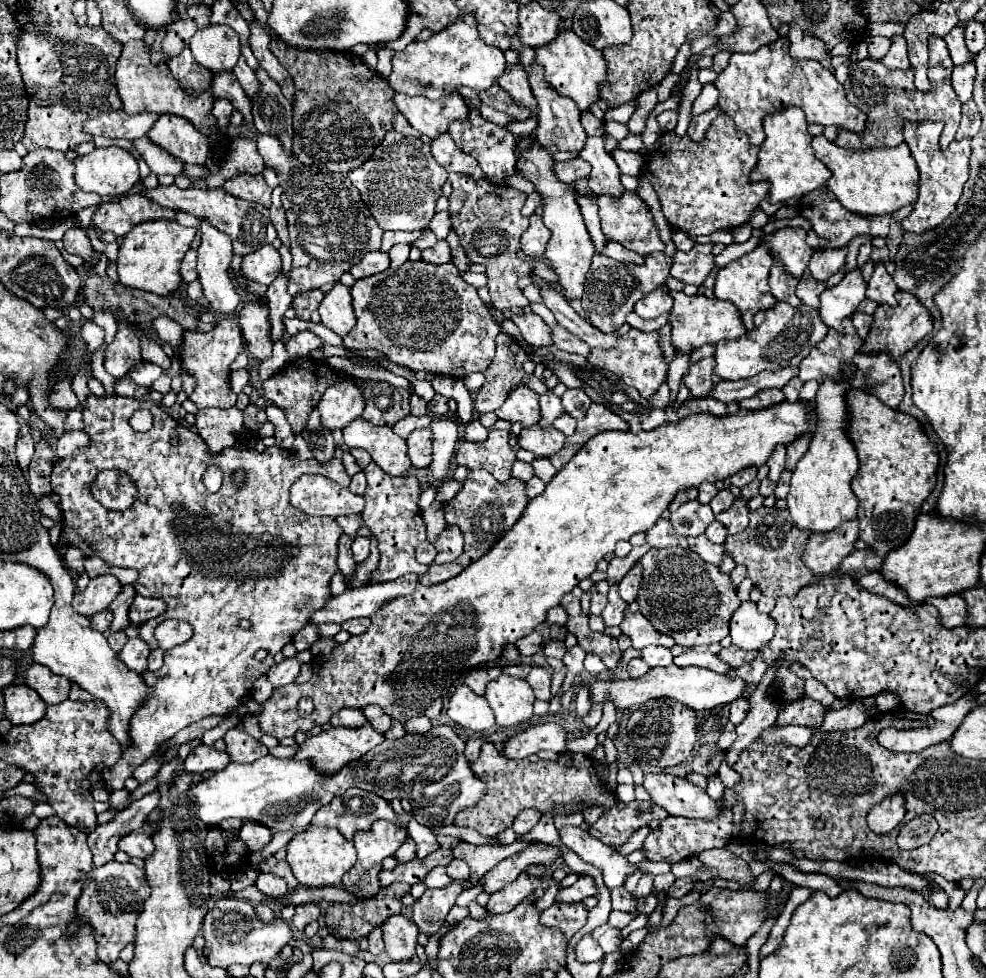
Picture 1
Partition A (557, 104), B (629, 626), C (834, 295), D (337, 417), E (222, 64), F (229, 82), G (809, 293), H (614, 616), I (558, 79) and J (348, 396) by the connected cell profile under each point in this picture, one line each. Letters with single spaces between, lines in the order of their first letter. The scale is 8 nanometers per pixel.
A
B
C
D J
E
F
G
H
I

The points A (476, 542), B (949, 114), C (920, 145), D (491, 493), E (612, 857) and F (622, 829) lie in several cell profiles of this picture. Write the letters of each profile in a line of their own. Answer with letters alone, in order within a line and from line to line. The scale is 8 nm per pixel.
A D
B
C
E
F

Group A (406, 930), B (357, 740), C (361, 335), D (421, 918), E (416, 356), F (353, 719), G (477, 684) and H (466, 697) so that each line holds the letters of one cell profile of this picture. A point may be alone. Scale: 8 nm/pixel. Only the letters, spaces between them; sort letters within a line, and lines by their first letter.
A
B
C E
D
F
G
H

